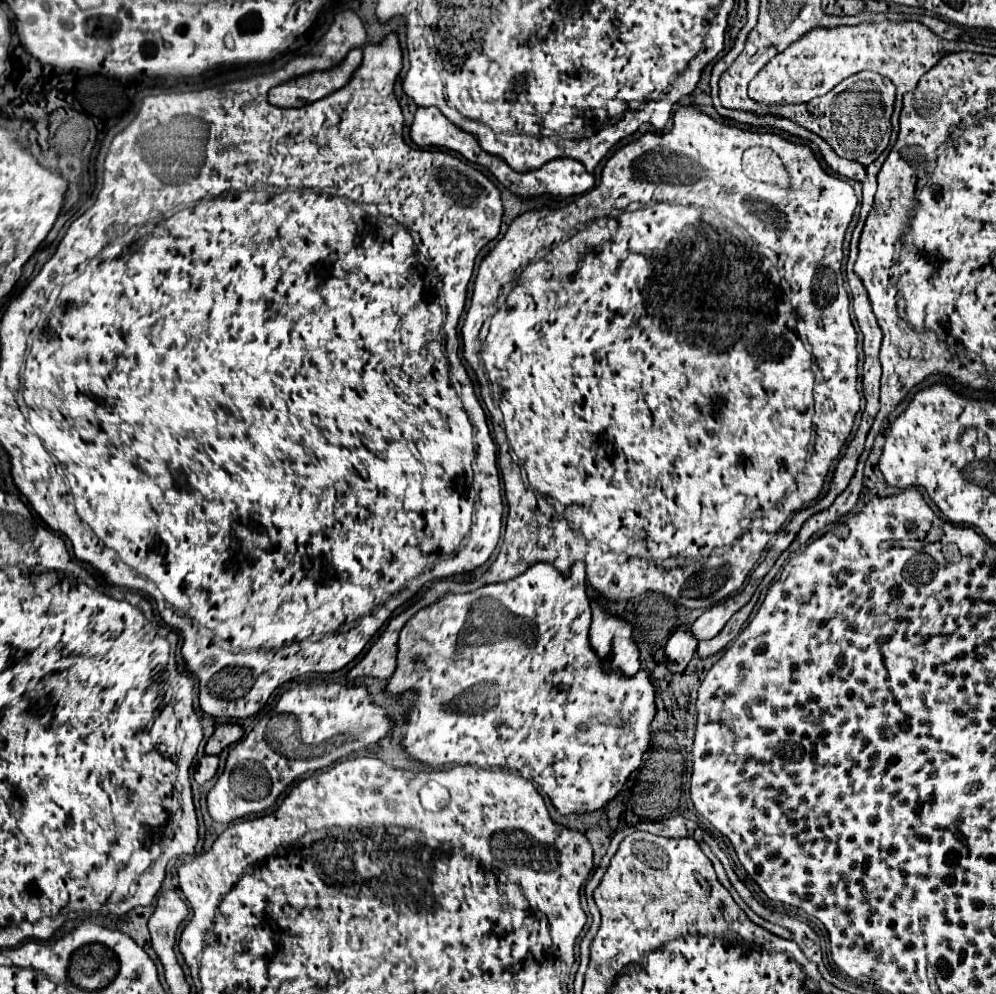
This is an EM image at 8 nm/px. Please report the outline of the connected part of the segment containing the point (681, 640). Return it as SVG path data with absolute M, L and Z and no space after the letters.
M679 627L667 641L665 647L665 659L667 659L667 669L671 673L683 673L689 661L695 655L697 649L697 639L691 635L689 627Z

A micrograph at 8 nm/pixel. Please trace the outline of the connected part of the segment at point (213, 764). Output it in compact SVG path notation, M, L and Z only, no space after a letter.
M203 755L203 757L199 759L197 769L195 769L195 775L193 775L199 785L203 785L205 781L213 779L213 775L215 775L215 771L217 771L217 761L219 761L217 755Z

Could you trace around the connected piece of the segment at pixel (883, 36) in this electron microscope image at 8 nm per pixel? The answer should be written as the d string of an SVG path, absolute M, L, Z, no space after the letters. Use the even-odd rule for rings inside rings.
M881 21L841 25L833 29L815 27L805 37L799 37L789 49L777 53L757 77L751 81L751 97L761 103L807 103L813 97L825 95L845 77L859 71L873 71L885 75L897 87L897 101L903 93L913 91L929 65L939 63L947 53L961 51L955 41L937 37L929 27L919 21ZM837 65L845 65L845 77L837 77Z

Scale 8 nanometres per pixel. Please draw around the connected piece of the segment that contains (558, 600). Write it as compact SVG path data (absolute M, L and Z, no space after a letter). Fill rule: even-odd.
M581 561L573 565L569 577L563 577L549 563L535 563L523 575L519 575L515 579L509 579L505 583L485 585L485 587L465 593L465 595L449 595L449 597L445 595L435 605L425 607L419 613L415 613L407 621L403 631L399 633L397 669L387 685L391 695L401 695L403 691L409 691L409 689L417 691L417 695L419 695L419 701L415 703L413 711L409 713L409 721L403 729L405 751L411 757L419 759L421 763L427 763L433 767L455 763L455 765L475 765L481 769L517 771L519 775L525 775L527 779L531 779L541 791L545 791L561 815L587 813L587 811L601 809L607 801L611 801L621 791L621 787L627 781L627 777L631 775L631 771L639 769L643 763L643 753L651 743L649 723L653 721L653 715L655 715L655 689L645 671L639 671L635 677L623 677L619 673L605 673L597 653L593 653L593 647L589 643L589 625L591 625L591 605L589 605L587 587L585 587L585 565ZM443 617L445 617L447 625L443 623ZM515 637L529 637L529 645Z

